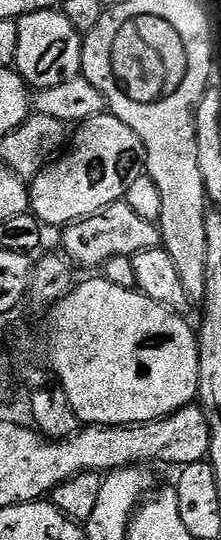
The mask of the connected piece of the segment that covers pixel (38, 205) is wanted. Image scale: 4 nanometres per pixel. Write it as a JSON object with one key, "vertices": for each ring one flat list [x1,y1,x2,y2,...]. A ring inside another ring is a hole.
{"vertices":[[95,116,79,125,75,132,76,137,73,140,71,137,63,155,46,165,30,181,30,211,45,226,71,225,123,201,128,184,146,168,144,147,138,134,117,116]]}

